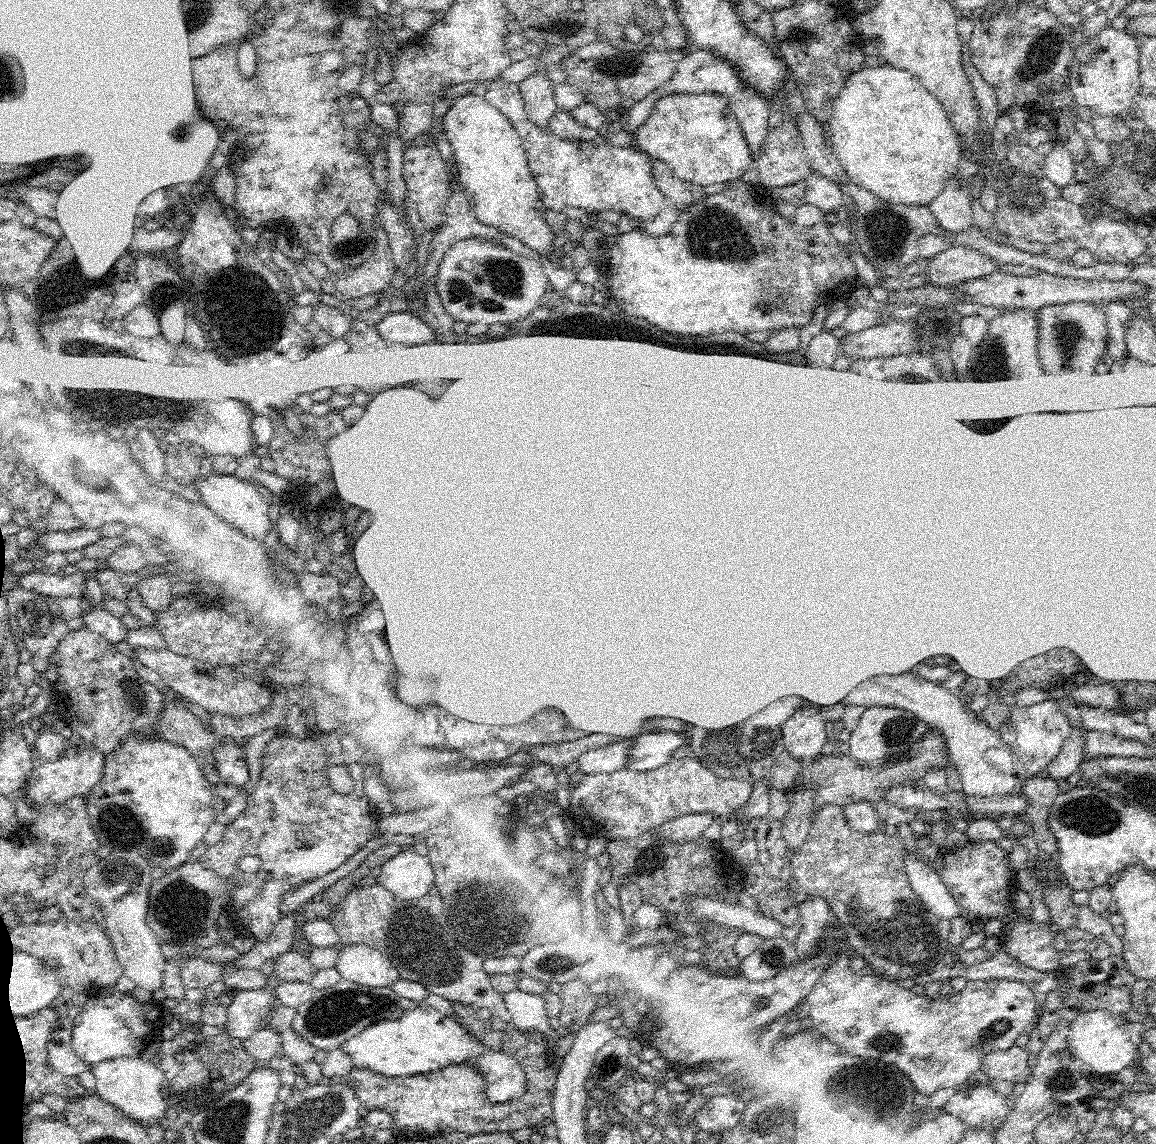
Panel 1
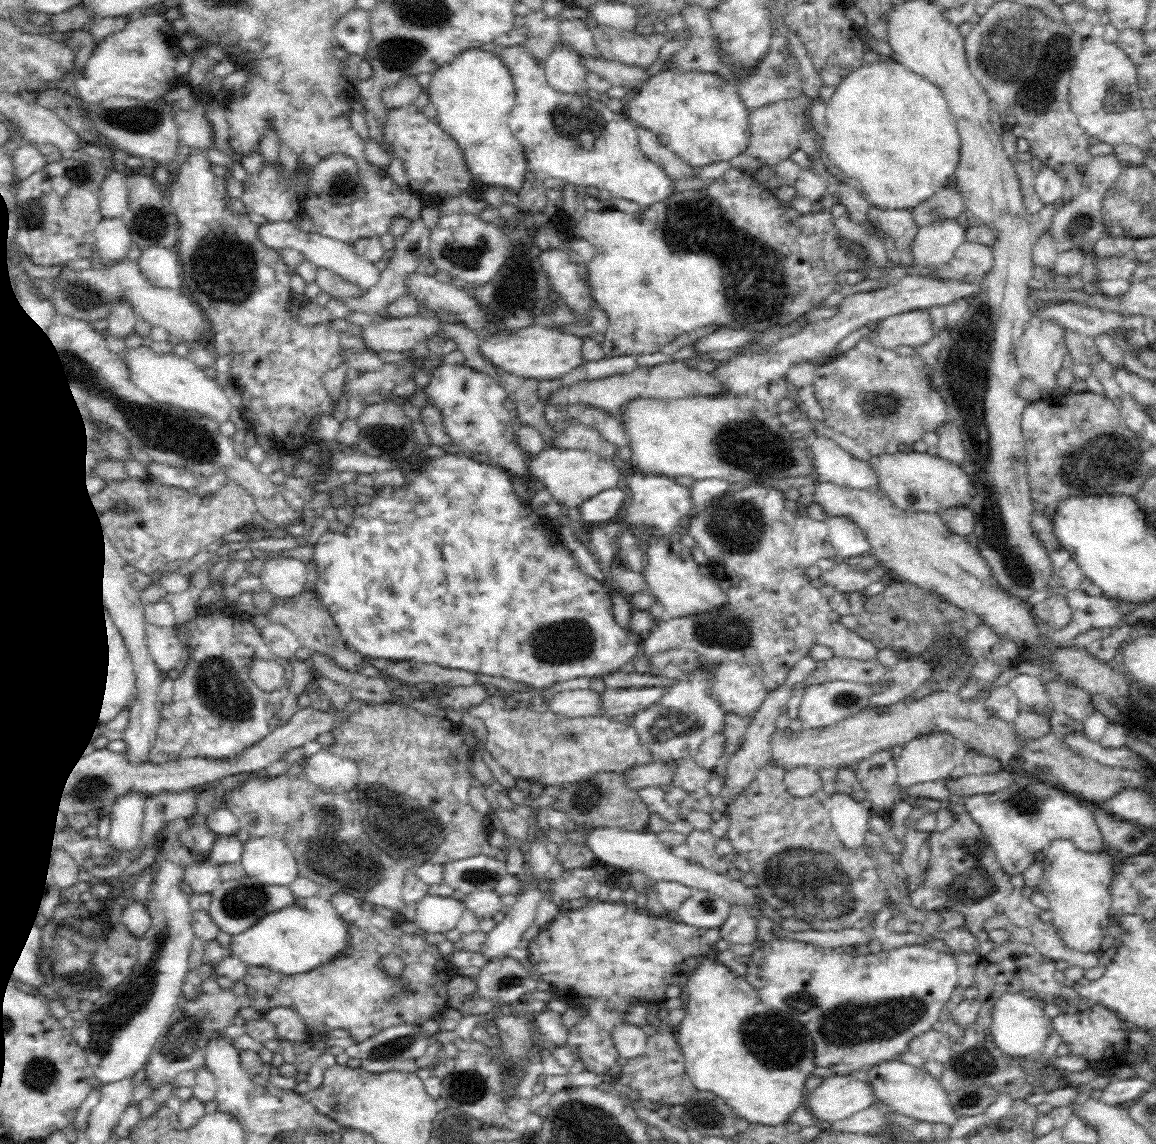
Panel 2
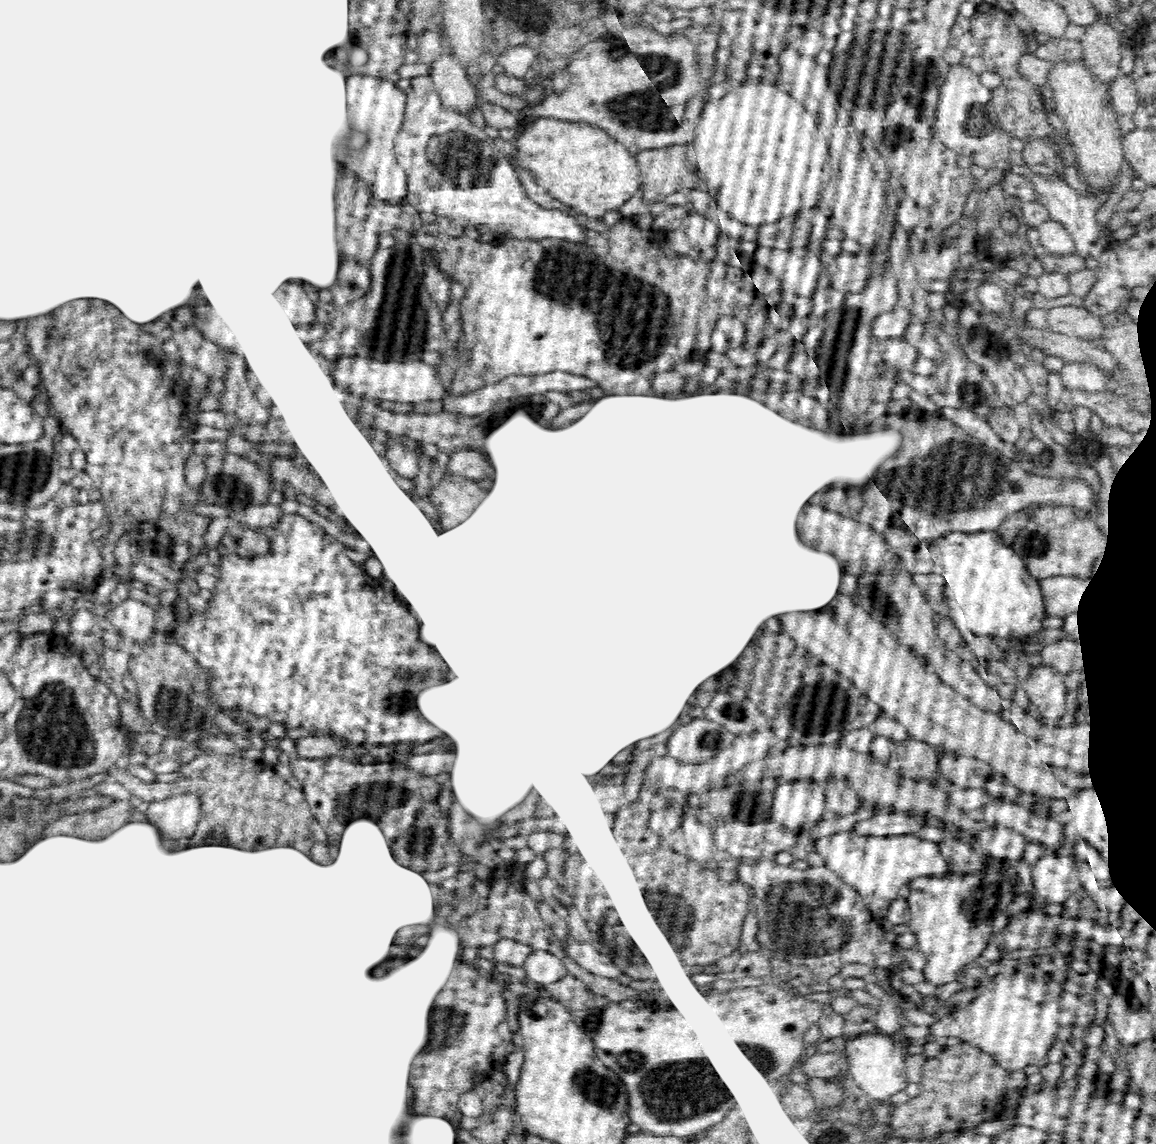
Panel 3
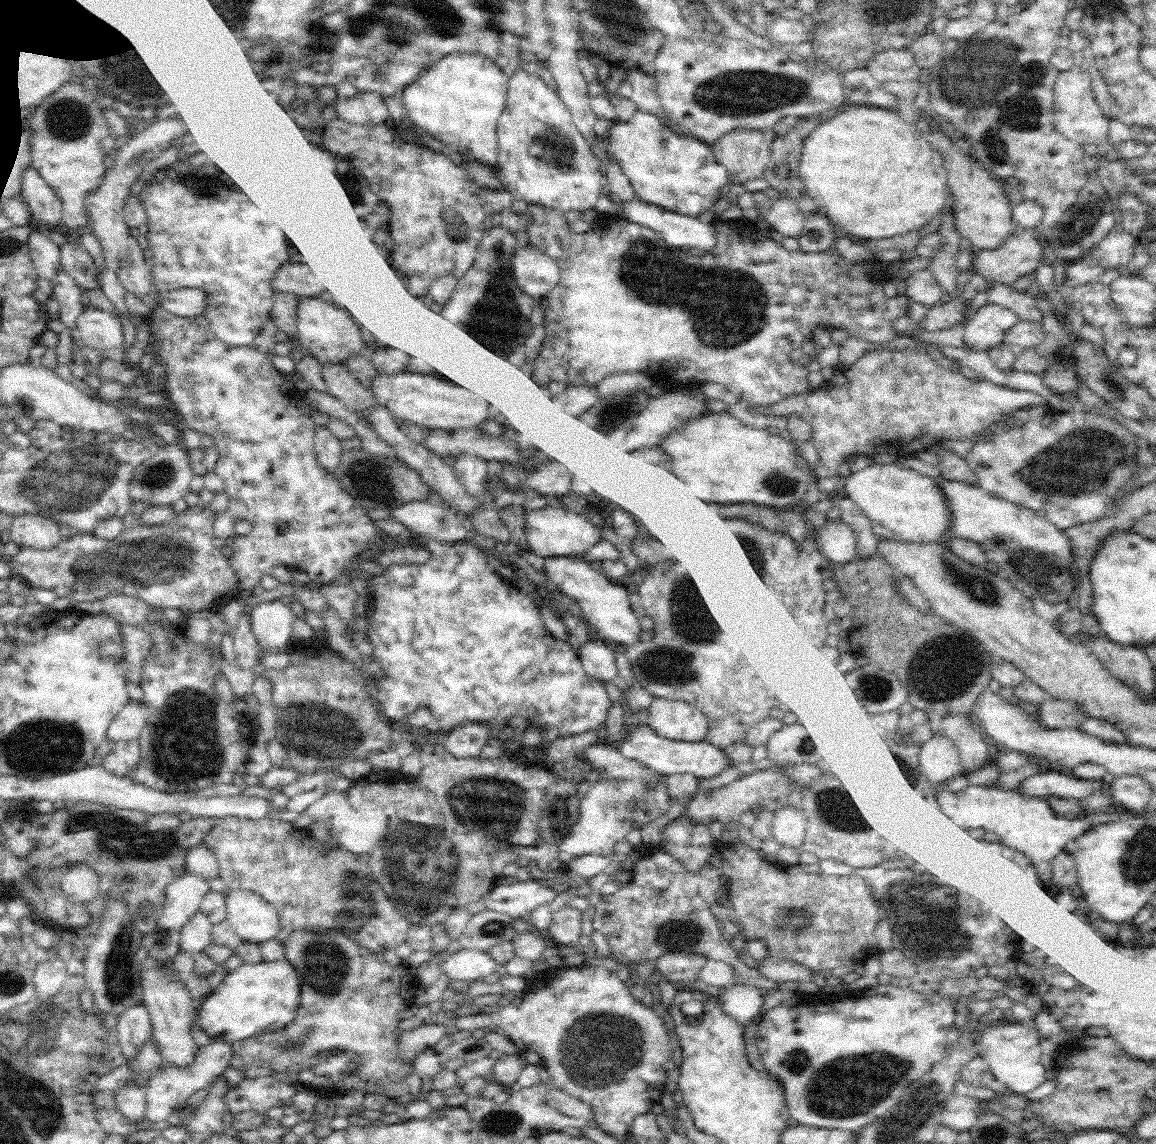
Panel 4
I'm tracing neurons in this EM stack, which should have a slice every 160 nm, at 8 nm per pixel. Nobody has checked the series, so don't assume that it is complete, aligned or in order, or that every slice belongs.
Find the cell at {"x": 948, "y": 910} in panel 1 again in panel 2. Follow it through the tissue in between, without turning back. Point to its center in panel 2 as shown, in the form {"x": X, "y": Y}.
{"x": 851, "y": 818}

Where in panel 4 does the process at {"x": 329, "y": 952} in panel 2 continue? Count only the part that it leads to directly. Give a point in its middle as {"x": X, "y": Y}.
{"x": 259, "y": 999}

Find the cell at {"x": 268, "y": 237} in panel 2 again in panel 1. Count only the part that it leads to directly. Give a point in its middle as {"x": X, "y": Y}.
{"x": 400, "y": 326}

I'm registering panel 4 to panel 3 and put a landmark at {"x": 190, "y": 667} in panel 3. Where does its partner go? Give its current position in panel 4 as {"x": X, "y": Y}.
{"x": 321, "y": 677}

